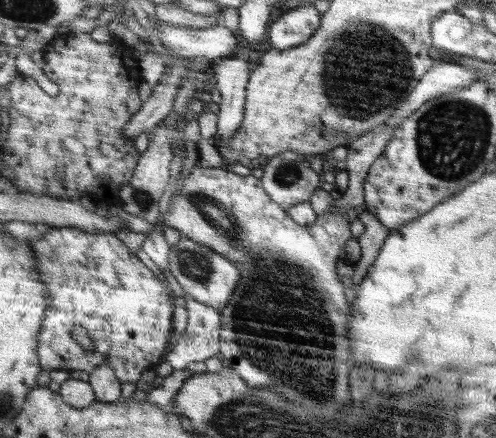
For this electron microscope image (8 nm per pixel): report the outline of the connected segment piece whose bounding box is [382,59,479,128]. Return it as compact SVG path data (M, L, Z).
M442 60L438 65L430 68L421 82L414 88L409 98L393 116L385 123L384 127L398 128L406 118L410 117L420 106L428 100L443 96L444 94L456 93L463 87L469 86L479 80L476 71L464 67L452 60Z

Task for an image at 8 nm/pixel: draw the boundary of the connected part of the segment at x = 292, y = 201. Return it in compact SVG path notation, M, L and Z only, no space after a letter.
M294 152L274 156L262 169L263 175L259 179L264 182L266 192L286 212L296 204L309 201L323 181L323 170L310 167L304 155Z

